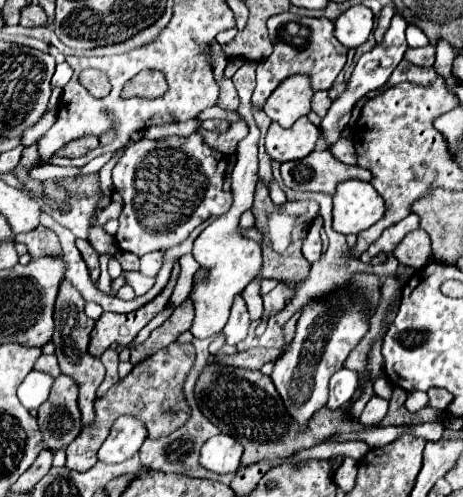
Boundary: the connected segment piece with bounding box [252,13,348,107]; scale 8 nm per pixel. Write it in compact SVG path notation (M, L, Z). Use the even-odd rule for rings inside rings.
M280 13L268 19L268 31L270 31L270 39L274 43L274 51L272 55L258 63L256 69L256 89L252 93L252 105L254 107L262 107L264 101L270 97L270 93L288 77L292 75L308 75L310 77L310 87L314 91L326 91L332 87L334 79L338 77L338 73L342 71L344 63L346 63L346 53L348 49L334 37L334 25L330 19L310 19L310 17L298 17L292 13ZM288 23L298 23L298 25L308 25L310 27L310 37L308 37L308 45L306 47L296 47L288 41L282 41L280 33L284 31L284 27Z

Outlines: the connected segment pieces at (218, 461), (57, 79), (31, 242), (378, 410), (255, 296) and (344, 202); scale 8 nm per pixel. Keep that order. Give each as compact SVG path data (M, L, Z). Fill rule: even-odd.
M226 433L210 437L200 449L200 465L214 473L234 473L240 465L242 445Z
M58 63L56 71L52 75L52 87L64 87L72 77L72 69L68 63Z
M44 227L34 229L34 233L16 235L16 241L18 243L24 243L28 247L28 253L30 253L32 259L48 257L48 255L56 255L56 257L62 255L58 237L54 233L50 233L48 229L44 229Z
M374 395L374 397L366 403L366 407L364 407L364 411L362 411L362 415L360 415L358 421L360 421L364 427L378 425L378 423L384 419L386 411L388 411L388 401Z
M260 277L254 279L254 281L244 289L244 301L246 301L246 307L248 307L250 321L260 319L262 313L264 313L263 299L262 295L260 295L260 289L258 289L258 283L260 283Z
M348 179L338 183L334 201L334 231L342 235L358 235L372 227L384 215L384 201L370 183Z

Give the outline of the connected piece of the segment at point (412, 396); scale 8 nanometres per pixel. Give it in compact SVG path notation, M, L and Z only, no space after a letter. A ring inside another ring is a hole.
M424 391L408 393L408 399L406 399L406 409L408 411L420 411L426 405L428 405L428 395Z

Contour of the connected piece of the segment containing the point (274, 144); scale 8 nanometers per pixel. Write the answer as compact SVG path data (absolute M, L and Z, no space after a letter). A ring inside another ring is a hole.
M308 117L298 119L290 129L272 123L266 133L266 153L280 163L304 159L314 151L318 141L318 127L314 127Z

